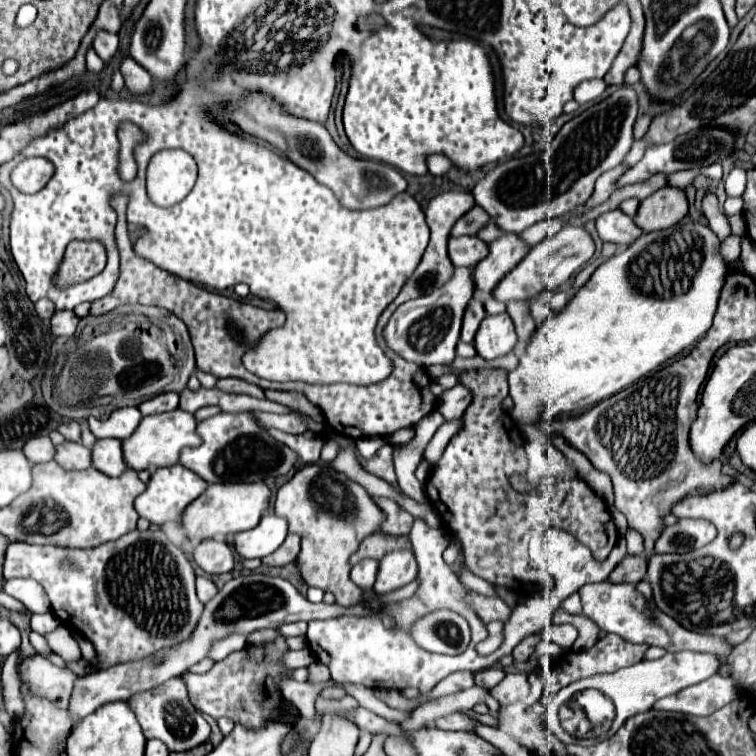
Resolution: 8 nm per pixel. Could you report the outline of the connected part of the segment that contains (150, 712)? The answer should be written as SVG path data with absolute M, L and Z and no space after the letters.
M182 677L174 679L174 683L164 683L149 691L144 691L142 695L134 695L134 699L128 699L126 703L134 711L138 723L144 731L144 737L146 739L156 737L156 739L164 741L170 751L188 751L188 749L208 741L210 725L190 703Z

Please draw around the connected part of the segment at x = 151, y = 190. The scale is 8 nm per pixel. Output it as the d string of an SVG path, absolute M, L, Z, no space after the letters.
M180 149L156 153L147 167L147 194L158 207L170 207L182 201L196 183L196 163Z

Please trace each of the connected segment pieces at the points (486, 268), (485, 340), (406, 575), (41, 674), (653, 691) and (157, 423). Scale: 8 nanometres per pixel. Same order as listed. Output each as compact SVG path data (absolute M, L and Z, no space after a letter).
M504 233L500 239L490 243L490 255L472 271L474 287L484 293L492 293L498 281L518 265L528 249L530 247L518 235Z
M508 313L486 315L474 339L474 347L482 359L496 359L508 355L516 345L514 323Z
M410 549L392 551L380 561L376 583L372 589L376 595L388 595L414 581L416 575L418 575L418 563L414 553Z
M36 653L20 661L18 675L20 681L30 687L32 695L42 695L44 699L50 699L54 705L62 709L68 707L68 699L76 679L72 671L56 667L46 657Z
M680 651L680 653L666 653L664 657L660 659L654 659L654 661L640 661L636 665L630 665L630 667L624 667L624 669L618 669L614 673L604 673L604 675L590 675L586 679L578 679L570 685L566 685L564 689L558 691L558 695L548 703L548 711L544 715L544 723L546 727L565 744L572 744L575 739L564 729L561 728L559 719L559 709L562 705L568 702L568 699L578 693L578 691L584 691L584 689L598 689L602 691L606 697L610 697L616 705L616 719L610 727L610 731L604 735L604 737L610 737L614 735L624 723L626 719L638 715L638 713L644 713L648 709L652 709L652 705L662 699L662 697L668 697L668 695L674 695L678 691L682 691L684 687L690 687L690 685L696 685L708 677L712 677L720 667L720 659L716 655L710 655L710 653L696 653L696 651Z
M174 409L170 413L160 413L160 415L150 415L144 417L138 431L130 435L130 439L122 441L122 453L126 455L126 465L134 471L154 471L160 467L170 467L178 463L180 449L184 447L198 447L202 439L196 435L196 419L180 409Z

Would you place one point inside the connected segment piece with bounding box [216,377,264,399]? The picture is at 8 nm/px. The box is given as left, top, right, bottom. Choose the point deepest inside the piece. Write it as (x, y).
(230, 385)

